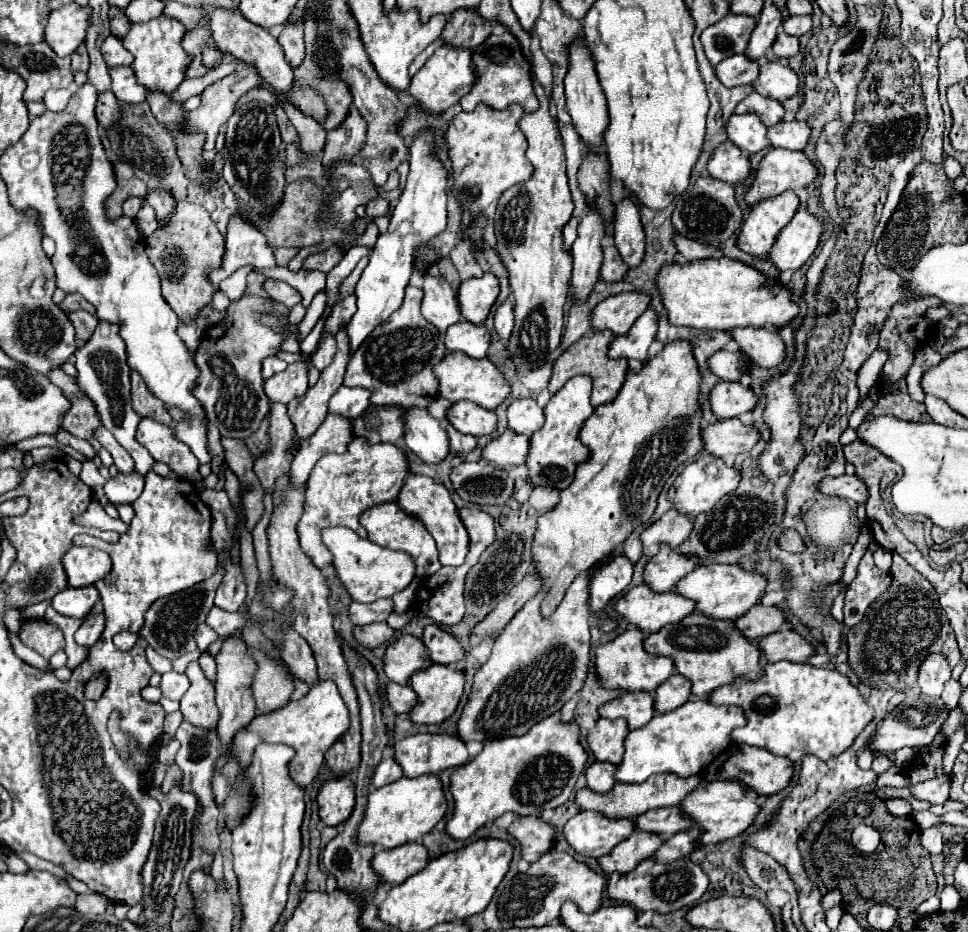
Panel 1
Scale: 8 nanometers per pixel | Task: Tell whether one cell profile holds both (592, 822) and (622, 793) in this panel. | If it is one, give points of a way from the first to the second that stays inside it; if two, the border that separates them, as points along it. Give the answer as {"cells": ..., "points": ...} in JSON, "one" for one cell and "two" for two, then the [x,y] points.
{"cells":"two","points":[[580,811],[598,812],[603,816],[609,817],[610,819],[634,820]]}

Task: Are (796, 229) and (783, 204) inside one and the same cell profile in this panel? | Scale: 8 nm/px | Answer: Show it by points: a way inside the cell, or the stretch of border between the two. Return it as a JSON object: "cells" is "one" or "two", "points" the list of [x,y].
{"cells":"two","points":[[768,257],[779,232],[782,232],[783,228],[786,228],[787,224],[791,222],[800,205]]}

